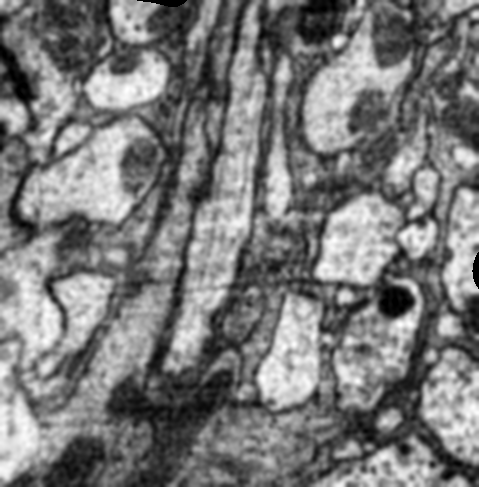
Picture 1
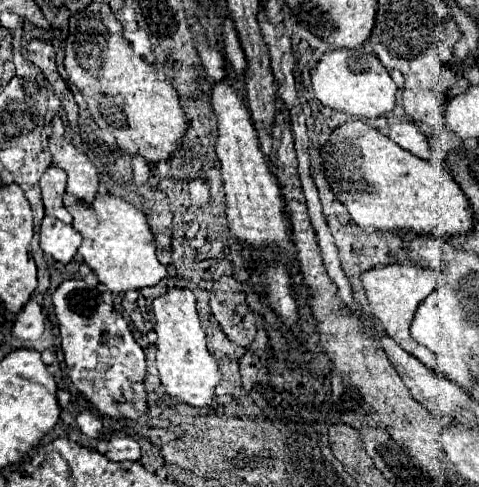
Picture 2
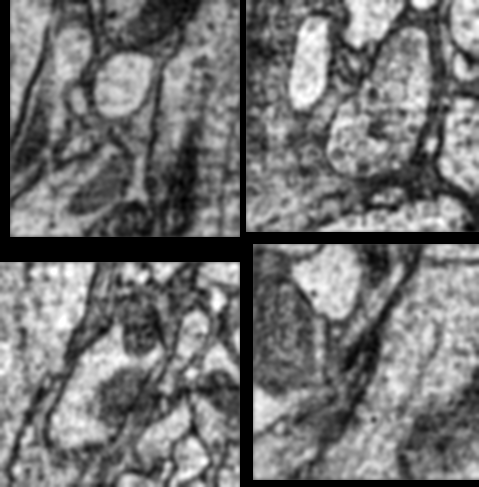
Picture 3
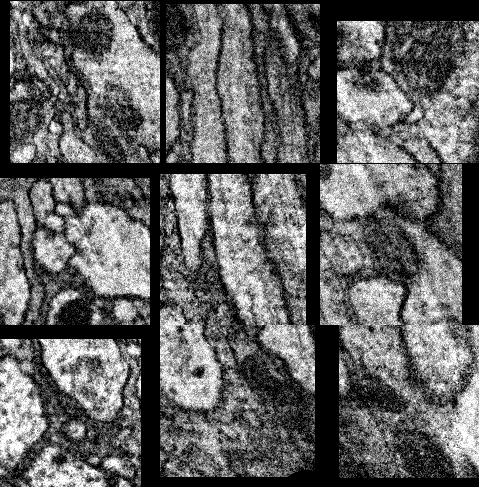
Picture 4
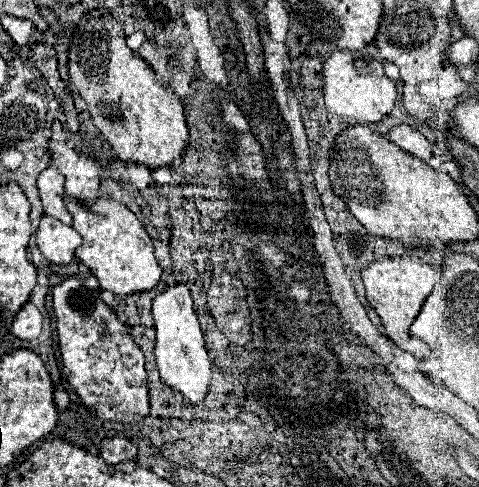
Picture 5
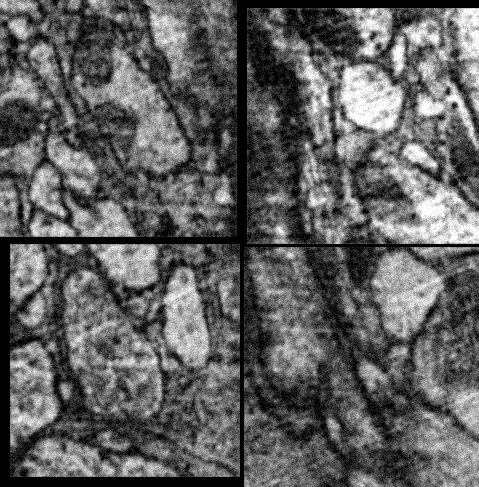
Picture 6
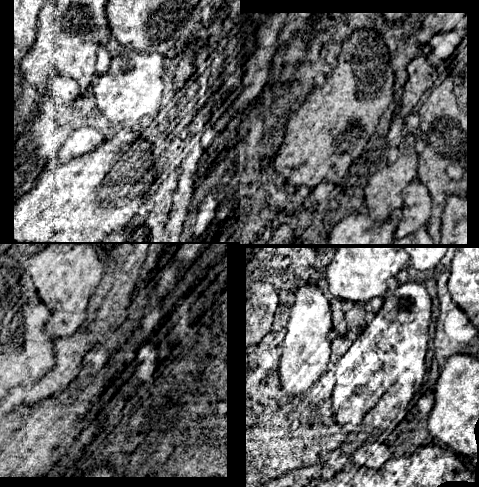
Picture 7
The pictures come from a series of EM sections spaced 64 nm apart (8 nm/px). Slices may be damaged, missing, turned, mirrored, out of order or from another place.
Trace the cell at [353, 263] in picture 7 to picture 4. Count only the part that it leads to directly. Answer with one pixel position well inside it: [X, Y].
[113, 254]

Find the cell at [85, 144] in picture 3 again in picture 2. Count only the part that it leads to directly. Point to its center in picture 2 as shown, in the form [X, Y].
[405, 135]

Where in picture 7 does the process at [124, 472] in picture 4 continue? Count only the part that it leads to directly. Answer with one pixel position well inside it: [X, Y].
[373, 456]

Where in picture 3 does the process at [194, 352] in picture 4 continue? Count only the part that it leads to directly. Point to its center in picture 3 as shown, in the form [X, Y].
[308, 82]

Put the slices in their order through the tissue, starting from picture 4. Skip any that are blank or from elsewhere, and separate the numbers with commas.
4, 1, 2, 5, 7, 6, 3

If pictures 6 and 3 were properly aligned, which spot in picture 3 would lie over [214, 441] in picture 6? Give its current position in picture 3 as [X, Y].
[279, 196]

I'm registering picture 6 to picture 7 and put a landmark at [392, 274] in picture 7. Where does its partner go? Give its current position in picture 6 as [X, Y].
[101, 260]

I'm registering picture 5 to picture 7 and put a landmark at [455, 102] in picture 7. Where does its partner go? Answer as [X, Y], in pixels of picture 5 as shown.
[10, 89]

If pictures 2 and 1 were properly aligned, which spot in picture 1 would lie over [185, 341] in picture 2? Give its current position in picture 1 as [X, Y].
[293, 341]

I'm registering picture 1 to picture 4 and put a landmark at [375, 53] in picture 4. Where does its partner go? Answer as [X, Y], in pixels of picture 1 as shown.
[121, 32]

